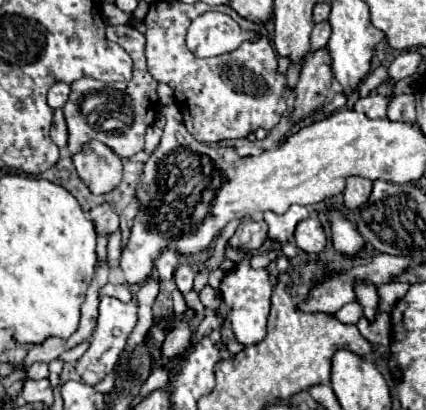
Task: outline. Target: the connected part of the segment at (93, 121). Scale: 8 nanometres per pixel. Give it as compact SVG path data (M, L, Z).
M132 25L106 27L110 41L118 43L134 61L134 77L122 83L102 83L96 79L74 81L68 103L64 105L66 125L68 125L68 151L78 153L88 141L98 139L108 145L118 157L128 159L144 149L146 127L156 119L156 81L150 77L144 59L144 35Z

